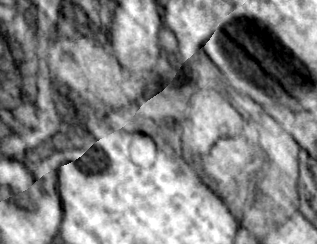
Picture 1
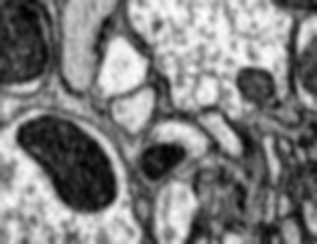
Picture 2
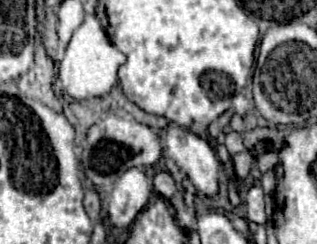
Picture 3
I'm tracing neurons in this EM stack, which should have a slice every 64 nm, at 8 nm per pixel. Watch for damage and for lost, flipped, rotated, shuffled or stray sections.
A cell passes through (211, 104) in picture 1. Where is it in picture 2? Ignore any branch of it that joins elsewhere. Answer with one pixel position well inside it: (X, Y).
(134, 114)

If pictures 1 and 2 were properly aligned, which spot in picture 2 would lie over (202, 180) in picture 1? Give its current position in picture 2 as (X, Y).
(152, 53)

